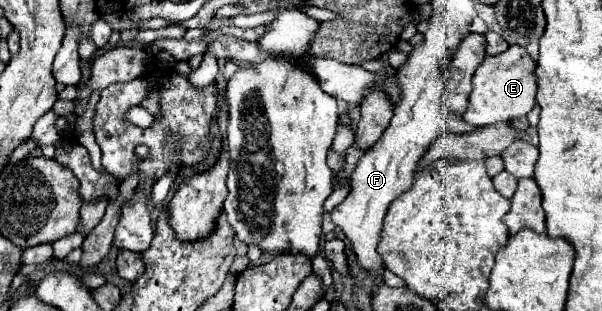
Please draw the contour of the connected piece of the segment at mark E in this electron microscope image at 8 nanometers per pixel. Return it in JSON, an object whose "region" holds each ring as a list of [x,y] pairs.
{"region":[[[508,46],[502,54],[486,56],[472,78],[470,102],[464,112],[464,122],[472,126],[488,126],[526,116],[536,104],[536,74],[534,60],[520,46]]]}

